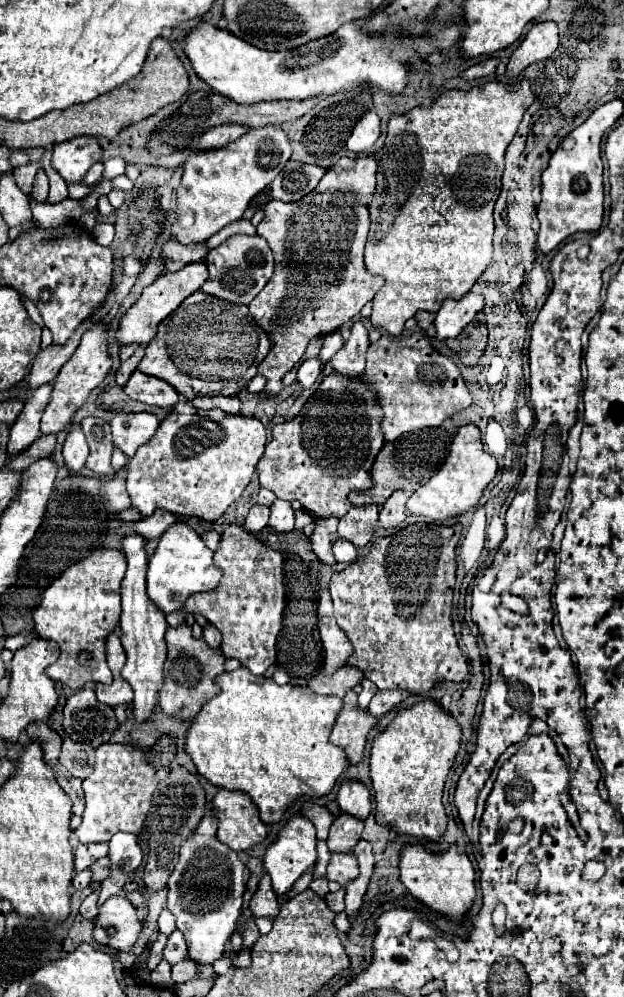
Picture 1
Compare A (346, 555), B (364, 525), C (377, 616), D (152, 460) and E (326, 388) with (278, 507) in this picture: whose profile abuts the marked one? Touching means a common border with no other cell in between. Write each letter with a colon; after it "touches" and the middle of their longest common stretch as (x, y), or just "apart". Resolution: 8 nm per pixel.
A: apart
B: apart
C: apart
D: apart
E: touches (284, 499)

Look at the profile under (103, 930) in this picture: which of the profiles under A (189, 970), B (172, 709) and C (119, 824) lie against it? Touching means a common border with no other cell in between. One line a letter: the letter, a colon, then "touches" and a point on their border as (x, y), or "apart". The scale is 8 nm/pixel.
A: apart
B: apart
C: apart

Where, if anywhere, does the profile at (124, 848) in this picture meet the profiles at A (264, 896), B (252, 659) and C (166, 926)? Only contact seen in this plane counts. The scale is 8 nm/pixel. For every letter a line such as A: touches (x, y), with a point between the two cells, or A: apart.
A: apart
B: apart
C: apart

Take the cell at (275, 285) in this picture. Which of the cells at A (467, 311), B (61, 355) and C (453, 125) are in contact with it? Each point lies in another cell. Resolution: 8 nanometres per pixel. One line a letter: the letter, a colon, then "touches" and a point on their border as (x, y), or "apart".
A: apart
B: apart
C: touches (368, 233)

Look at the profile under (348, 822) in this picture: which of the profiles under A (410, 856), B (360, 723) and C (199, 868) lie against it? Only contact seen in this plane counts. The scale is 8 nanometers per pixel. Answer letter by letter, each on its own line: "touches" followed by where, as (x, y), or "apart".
A: apart
B: apart
C: apart

